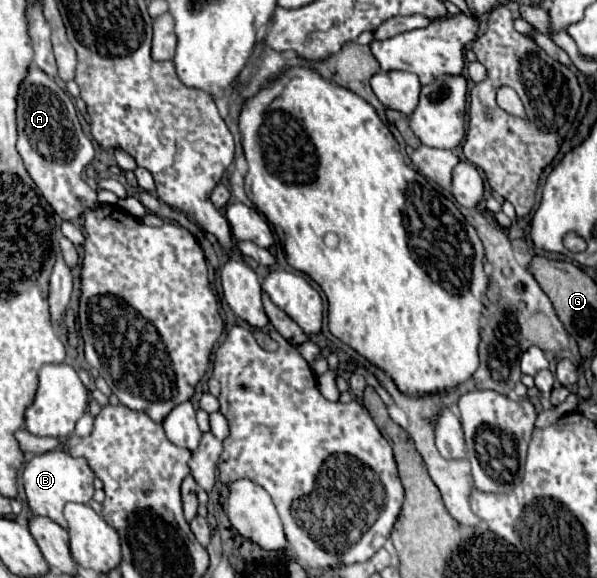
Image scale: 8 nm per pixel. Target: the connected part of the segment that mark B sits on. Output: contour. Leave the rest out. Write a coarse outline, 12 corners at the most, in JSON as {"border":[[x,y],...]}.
{"border":[[53,450],[23,472],[31,514],[67,528],[63,506],[91,506],[95,474]]}

